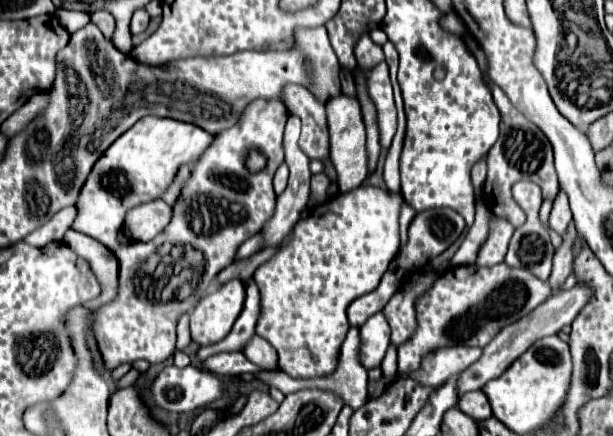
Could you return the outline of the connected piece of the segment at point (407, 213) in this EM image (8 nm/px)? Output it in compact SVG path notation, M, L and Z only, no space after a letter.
M403 203L401 219L399 219L399 223L401 223L401 239L405 239L405 237L407 237L407 229L409 229L409 223L413 221L413 217L415 217L415 211L413 211L407 203Z

